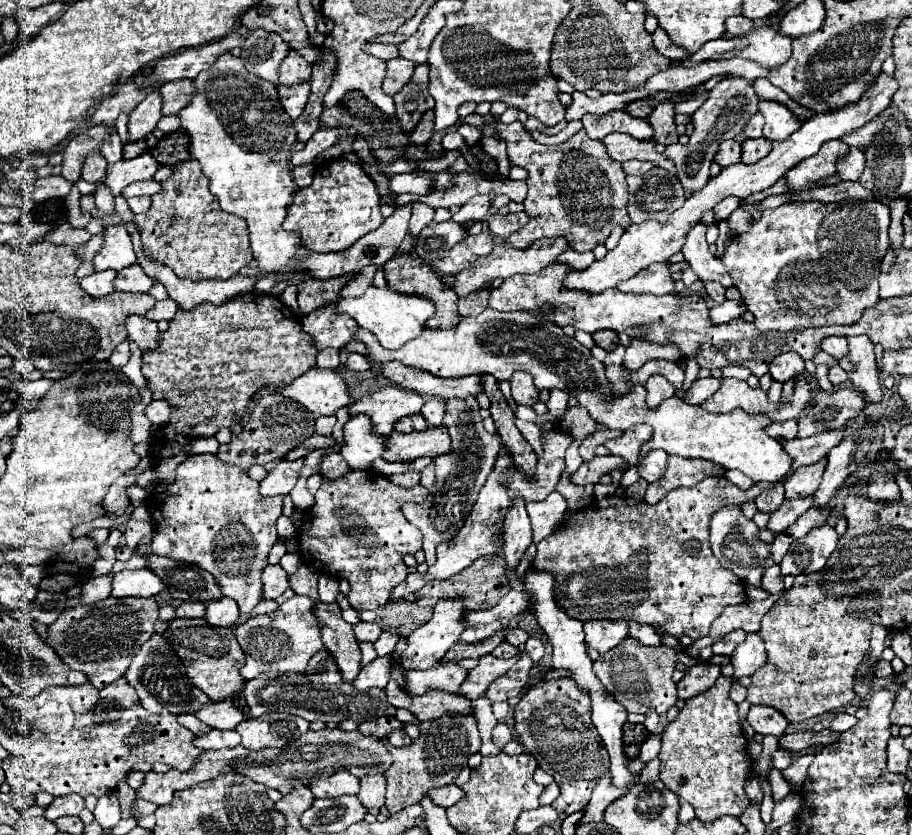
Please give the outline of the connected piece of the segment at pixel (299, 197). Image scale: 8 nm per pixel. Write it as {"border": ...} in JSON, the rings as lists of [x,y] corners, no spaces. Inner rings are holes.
{"border":[[[341,157],[317,167],[313,183],[309,187],[295,191],[283,227],[287,231],[297,231],[299,235],[303,235],[303,243],[311,251],[317,253],[345,251],[353,243],[357,243],[357,239],[381,227],[383,217],[379,205],[381,197],[377,195],[373,179],[365,175],[361,165],[355,165]]]}

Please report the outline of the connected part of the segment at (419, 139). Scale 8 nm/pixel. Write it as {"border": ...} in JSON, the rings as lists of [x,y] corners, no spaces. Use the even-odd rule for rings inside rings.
{"border":[[[425,111],[421,121],[417,123],[415,131],[411,133],[411,143],[415,145],[425,145],[433,137],[433,111]]]}

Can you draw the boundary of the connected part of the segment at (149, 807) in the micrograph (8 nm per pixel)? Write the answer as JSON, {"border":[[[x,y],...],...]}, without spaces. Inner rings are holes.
{"border":[[[135,799],[135,805],[133,805],[133,815],[135,815],[135,817],[141,817],[141,815],[147,815],[147,813],[153,813],[155,809],[157,809],[157,805],[155,805],[155,803]]]}

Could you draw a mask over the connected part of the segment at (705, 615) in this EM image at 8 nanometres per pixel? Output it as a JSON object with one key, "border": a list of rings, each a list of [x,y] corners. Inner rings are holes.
{"border":[[[845,427],[825,431],[819,435],[813,435],[809,439],[791,439],[783,443],[785,453],[793,459],[791,471],[775,481],[775,483],[755,483],[751,489],[743,491],[737,485],[733,485],[725,477],[709,477],[693,487],[679,487],[675,491],[669,491],[659,503],[647,505],[643,499],[627,497],[627,495],[613,495],[601,501],[593,501],[585,509],[579,509],[575,517],[567,523],[563,523],[549,539],[543,539],[537,545],[537,555],[533,565],[537,569],[551,571],[557,579],[555,595],[557,603],[565,607],[565,613],[573,615],[575,619],[589,621],[589,619],[633,619],[637,623],[647,625],[659,625],[663,631],[679,637],[681,633],[689,635],[691,639],[705,637],[709,633],[709,627],[715,617],[721,615],[721,611],[727,605],[741,605],[747,601],[745,583],[741,579],[733,577],[729,569],[723,569],[721,563],[717,563],[711,547],[709,547],[709,521],[715,511],[721,507],[741,507],[747,501],[755,501],[757,495],[763,491],[771,491],[777,485],[783,485],[787,477],[803,465],[813,465],[821,457],[829,453],[831,447],[835,447],[841,437],[847,433]]]}

